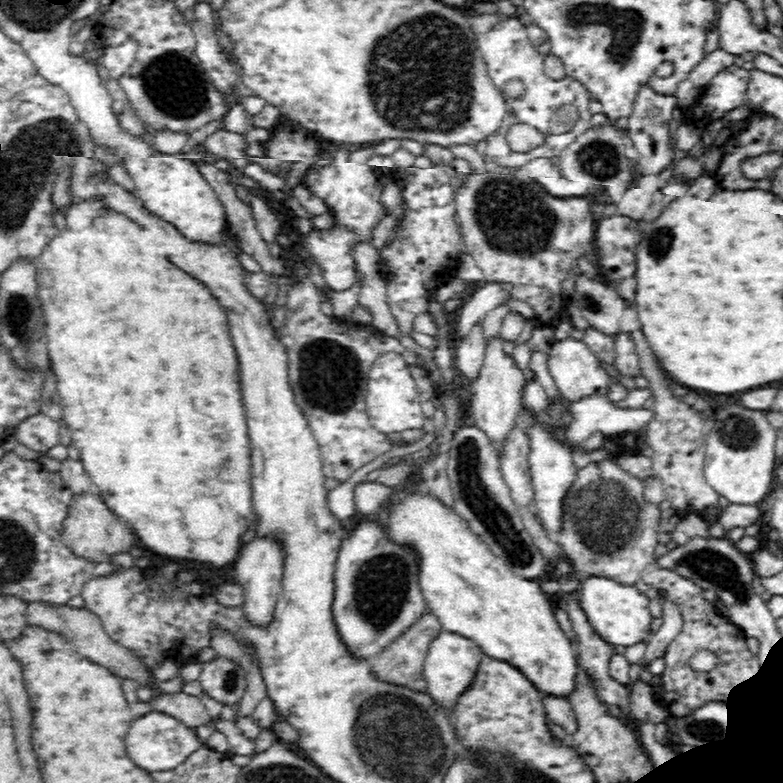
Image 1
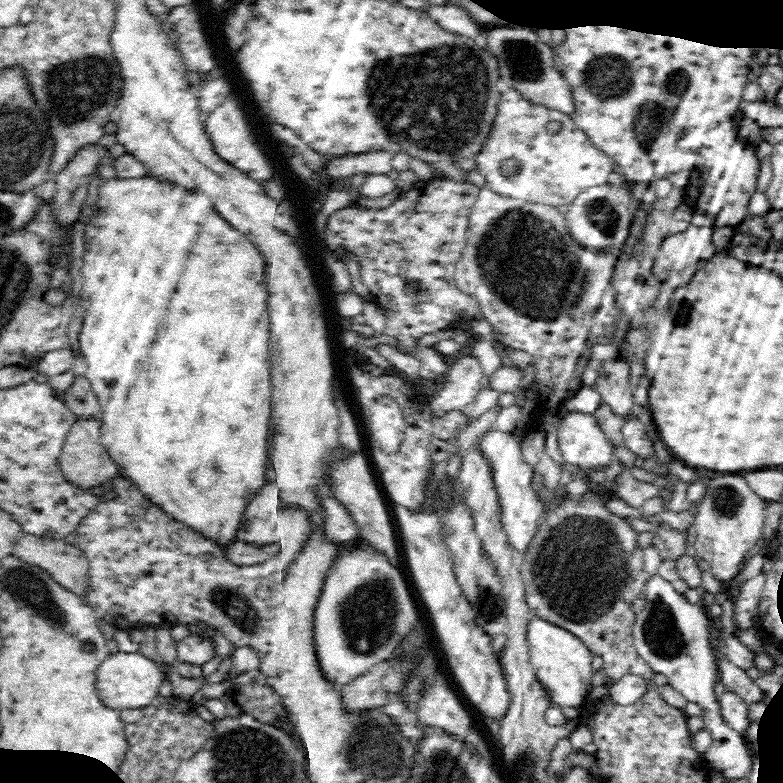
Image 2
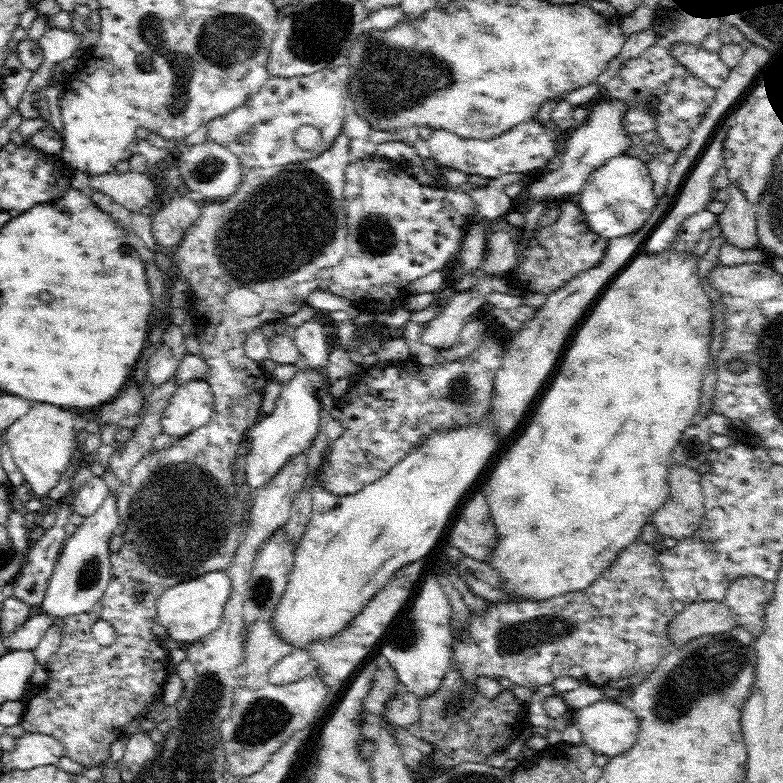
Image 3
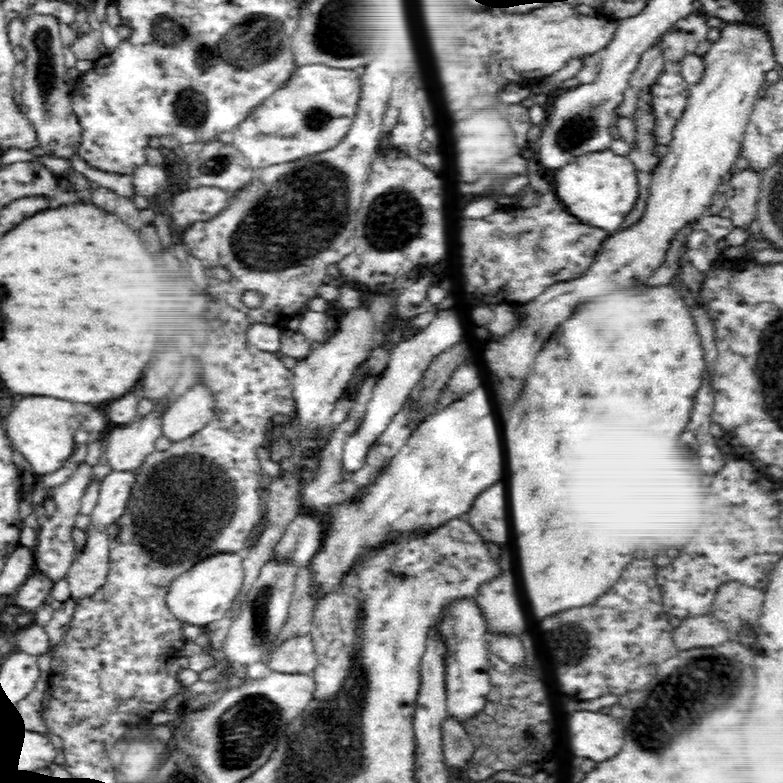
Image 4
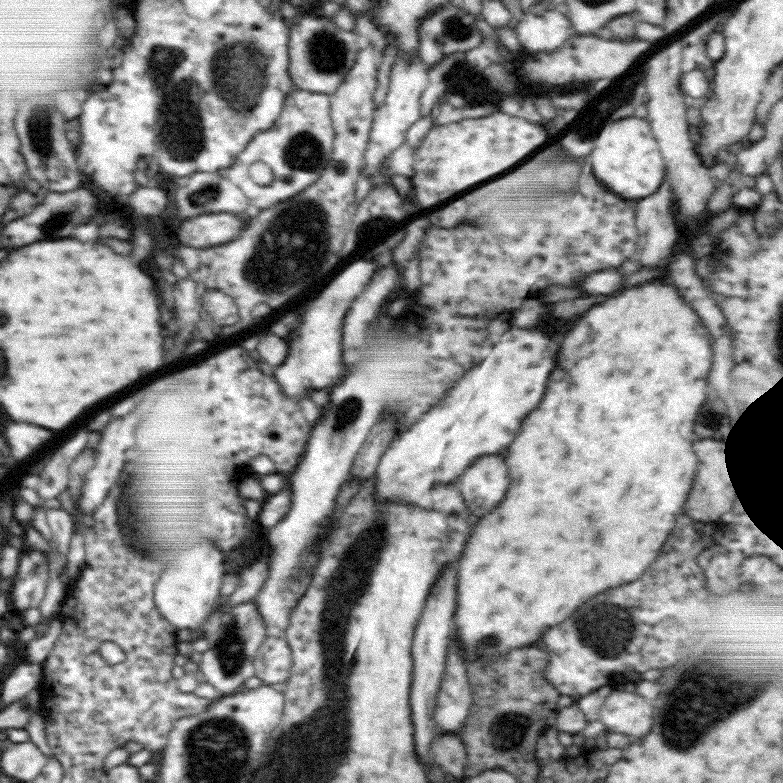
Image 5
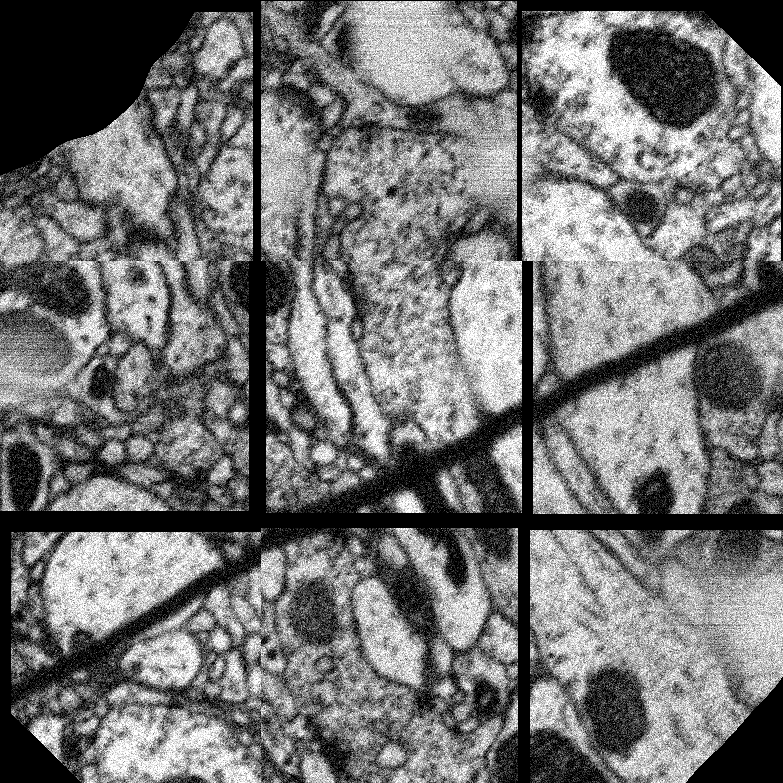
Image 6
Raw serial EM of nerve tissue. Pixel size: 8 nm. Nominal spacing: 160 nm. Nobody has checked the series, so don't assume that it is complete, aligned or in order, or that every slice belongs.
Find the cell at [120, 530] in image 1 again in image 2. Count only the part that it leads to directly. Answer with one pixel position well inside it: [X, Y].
[84, 464]

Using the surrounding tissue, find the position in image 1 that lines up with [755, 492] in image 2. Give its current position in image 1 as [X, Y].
[754, 413]

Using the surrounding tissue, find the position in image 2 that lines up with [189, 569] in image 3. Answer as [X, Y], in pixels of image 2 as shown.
[559, 614]

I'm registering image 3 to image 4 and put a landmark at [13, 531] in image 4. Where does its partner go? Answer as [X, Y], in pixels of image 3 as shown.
[14, 537]

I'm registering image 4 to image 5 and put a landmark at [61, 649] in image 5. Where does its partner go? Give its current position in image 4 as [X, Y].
[78, 643]

